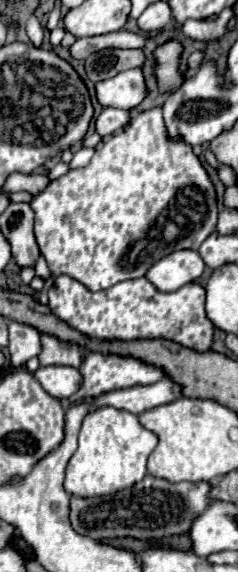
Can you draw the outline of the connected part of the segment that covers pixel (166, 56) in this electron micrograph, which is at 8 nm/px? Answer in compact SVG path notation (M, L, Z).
M166 42L164 46L158 46L158 50L154 52L156 60L158 60L158 86L160 90L176 90L182 84L182 76L178 72L178 64L180 64L180 52L182 46L178 42Z

